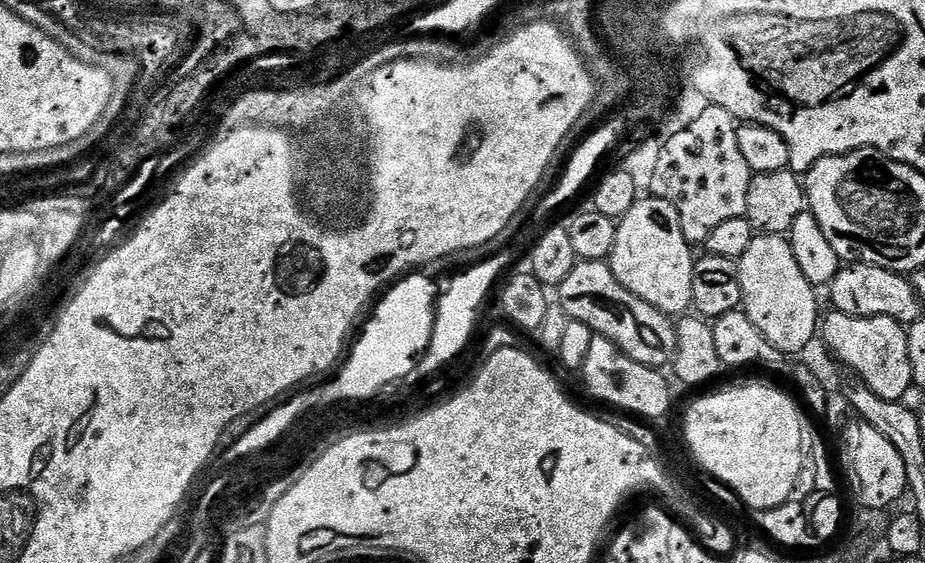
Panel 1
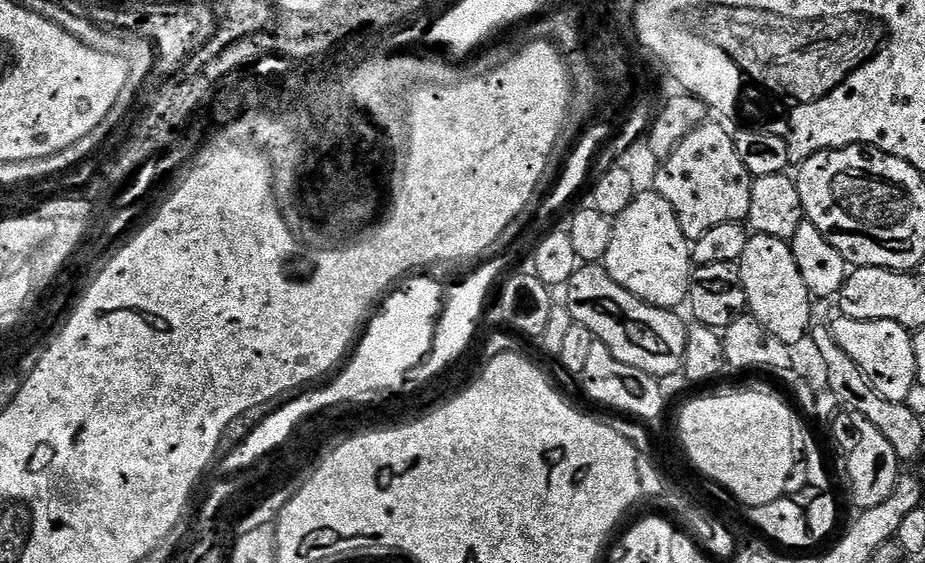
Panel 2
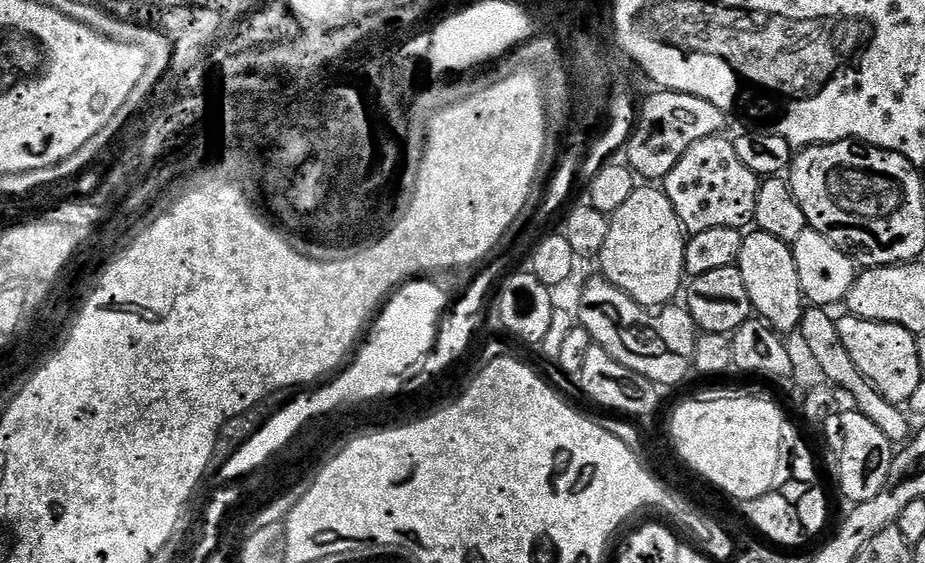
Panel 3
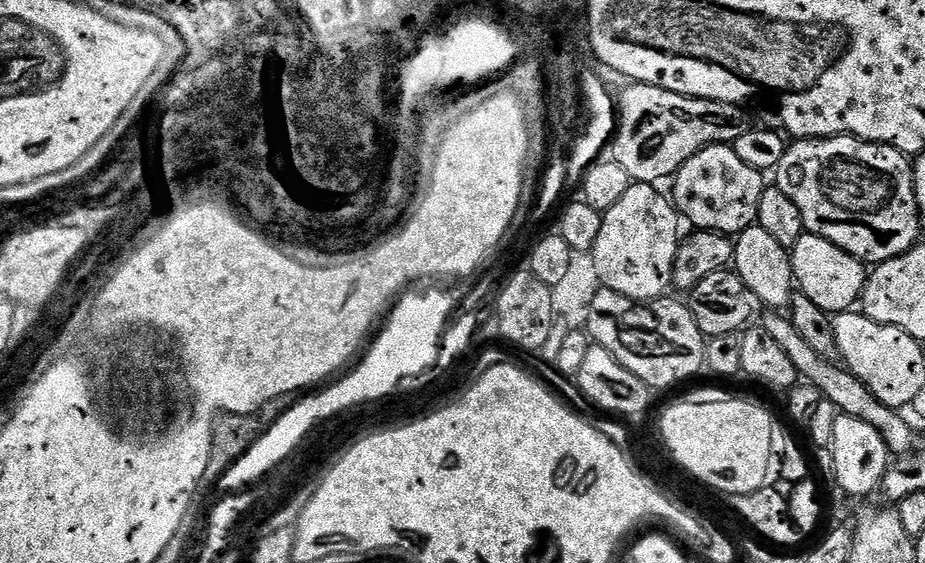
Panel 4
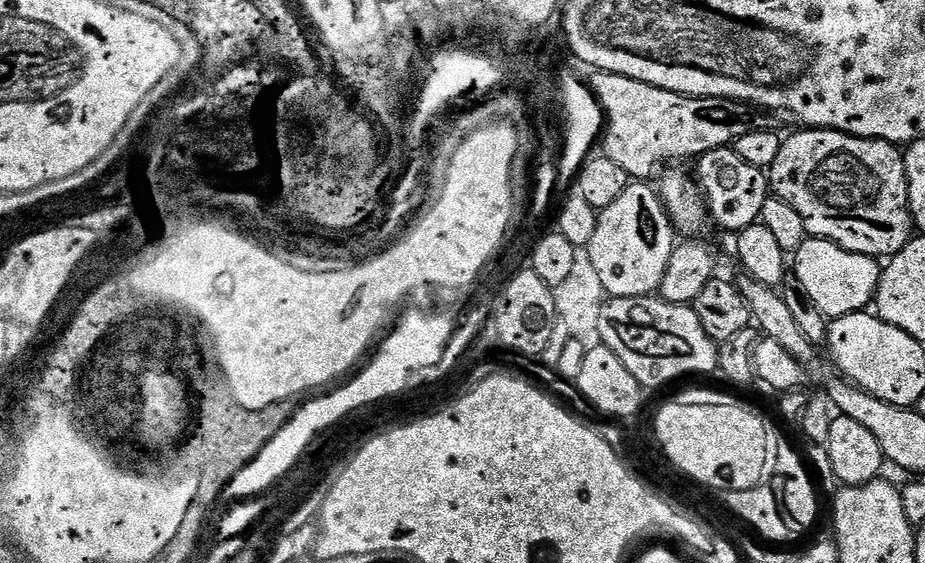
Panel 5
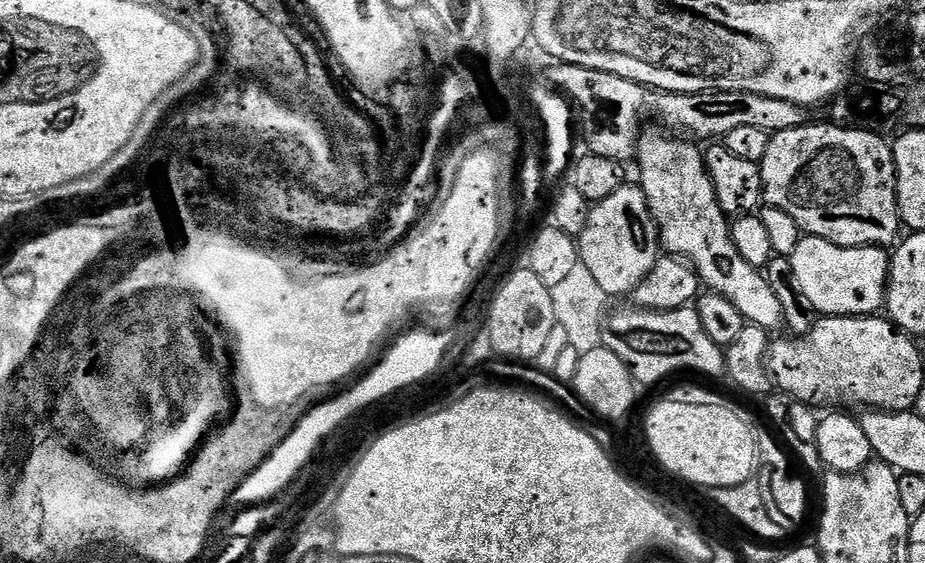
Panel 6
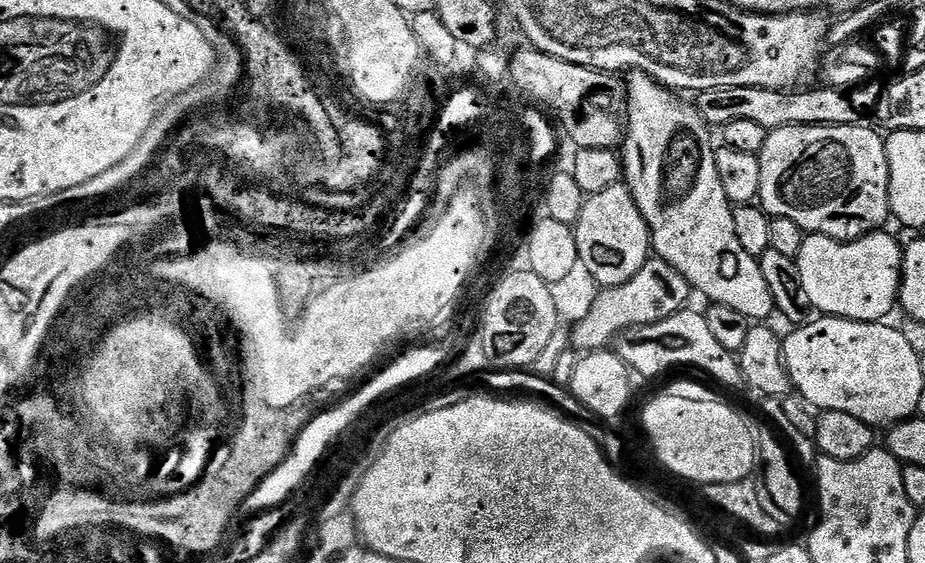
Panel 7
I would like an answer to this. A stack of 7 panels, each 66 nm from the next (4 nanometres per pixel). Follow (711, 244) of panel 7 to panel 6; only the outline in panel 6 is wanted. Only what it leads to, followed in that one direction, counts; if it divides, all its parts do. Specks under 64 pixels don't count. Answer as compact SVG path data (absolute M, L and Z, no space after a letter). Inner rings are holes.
M656 128L641 131L635 163L640 164L638 184L644 189L644 197L656 220L663 251L687 260L700 275L701 285L730 298L747 323L769 330L781 327L784 319L782 302L778 302L774 290L770 290L767 275L750 266L750 262L738 254L738 246L732 241L729 217L724 215L718 194L714 194L714 182L710 182L710 174L704 165L701 145Z

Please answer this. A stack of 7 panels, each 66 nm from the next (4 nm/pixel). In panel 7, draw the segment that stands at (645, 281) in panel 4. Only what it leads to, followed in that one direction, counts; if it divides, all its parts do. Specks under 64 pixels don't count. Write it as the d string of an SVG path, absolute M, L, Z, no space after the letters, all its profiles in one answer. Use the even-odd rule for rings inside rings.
M621 182L610 186L610 190L602 190L602 194L587 197L582 206L582 214L576 219L574 225L580 263L586 266L593 280L604 288L622 286L642 270L642 266L650 259L652 252L652 235L642 218L642 212L634 202L627 184Z

